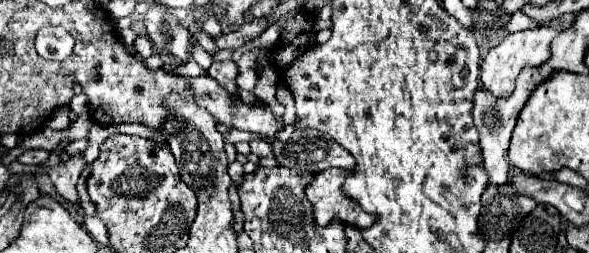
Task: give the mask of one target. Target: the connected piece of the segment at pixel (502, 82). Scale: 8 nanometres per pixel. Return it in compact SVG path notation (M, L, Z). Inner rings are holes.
M536 27L536 29L526 29L520 33L510 33L504 37L504 41L500 41L496 47L490 49L490 53L484 57L484 61L480 63L480 79L484 89L494 95L494 97L508 97L514 93L516 87L516 77L520 75L520 71L524 67L540 67L542 63L546 63L550 59L550 43L554 41L554 37L558 35L558 31L554 27Z

